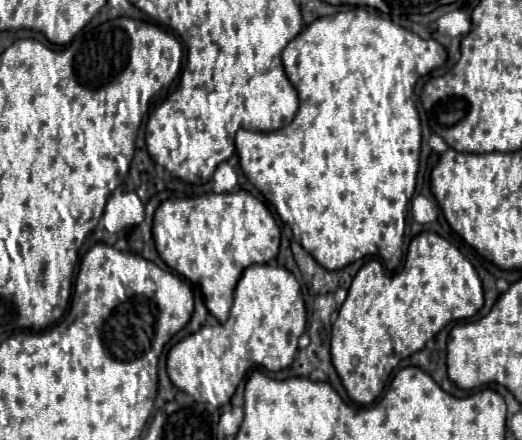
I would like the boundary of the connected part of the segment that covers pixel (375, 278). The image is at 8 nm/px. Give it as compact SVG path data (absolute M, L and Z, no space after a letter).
M423 231L409 243L403 271L395 275L381 271L381 263L375 259L367 261L359 269L349 287L349 295L339 309L337 321L333 323L333 337L331 337L333 365L351 401L359 405L371 405L385 389L393 369L401 363L401 359L421 351L425 343L433 339L447 323L471 319L481 307L483 307L483 285L477 271L461 255L457 247L453 247L449 241L445 241L433 231Z

